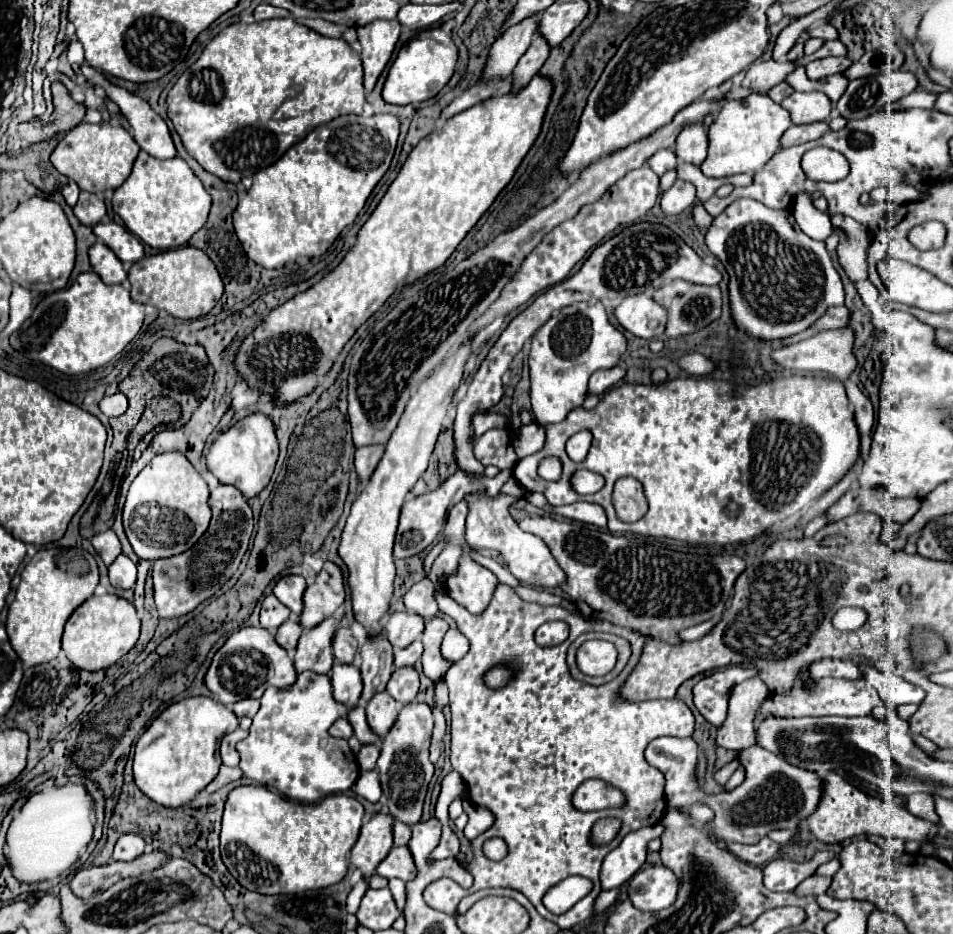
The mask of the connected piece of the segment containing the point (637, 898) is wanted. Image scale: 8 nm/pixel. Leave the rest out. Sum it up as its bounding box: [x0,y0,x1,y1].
[628,865,678,911]

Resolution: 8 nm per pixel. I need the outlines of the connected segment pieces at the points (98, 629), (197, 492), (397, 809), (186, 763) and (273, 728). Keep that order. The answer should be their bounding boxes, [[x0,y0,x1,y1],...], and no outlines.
[[62,595,140,671],[124,451,212,561],[378,703,434,827],[134,697,238,807],[236,671,360,803]]

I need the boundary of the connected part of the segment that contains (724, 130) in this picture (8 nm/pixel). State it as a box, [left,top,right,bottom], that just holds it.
[700,95,792,177]

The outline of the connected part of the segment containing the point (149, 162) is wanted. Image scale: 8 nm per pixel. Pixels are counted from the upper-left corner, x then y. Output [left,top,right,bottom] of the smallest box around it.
[112,151,210,249]

